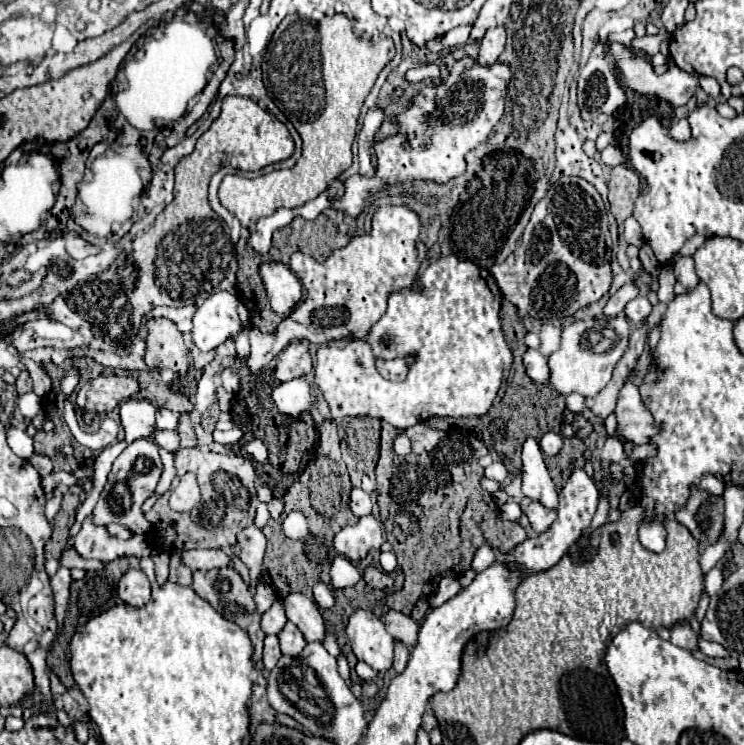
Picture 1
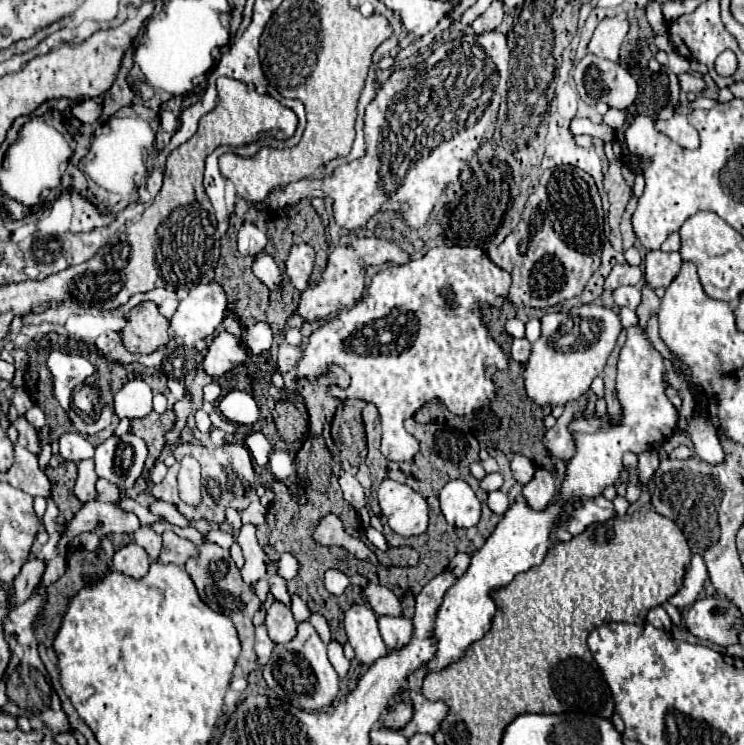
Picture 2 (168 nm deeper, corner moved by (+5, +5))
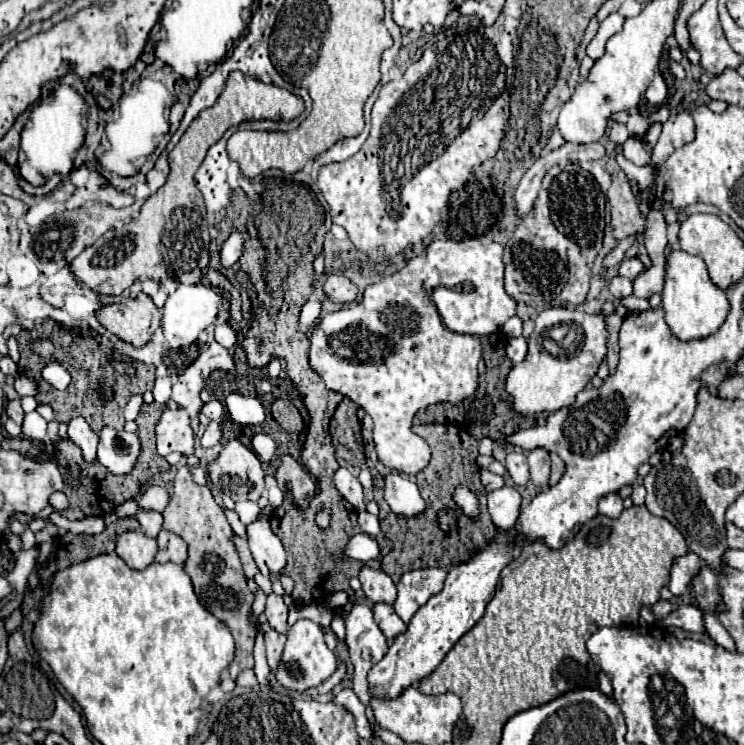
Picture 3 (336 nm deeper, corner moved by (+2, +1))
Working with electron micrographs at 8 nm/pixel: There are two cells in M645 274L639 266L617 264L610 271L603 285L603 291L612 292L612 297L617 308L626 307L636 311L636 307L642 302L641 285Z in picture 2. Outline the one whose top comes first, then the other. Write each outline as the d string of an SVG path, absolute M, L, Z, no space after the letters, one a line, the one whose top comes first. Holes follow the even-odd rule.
M617 264L610 271L610 275L606 278L603 285L603 291L612 292L616 288L622 286L641 286L644 282L645 274L639 266L625 264Z
M622 286L613 291L612 297L617 308L626 307L636 311L636 307L642 302L640 286Z

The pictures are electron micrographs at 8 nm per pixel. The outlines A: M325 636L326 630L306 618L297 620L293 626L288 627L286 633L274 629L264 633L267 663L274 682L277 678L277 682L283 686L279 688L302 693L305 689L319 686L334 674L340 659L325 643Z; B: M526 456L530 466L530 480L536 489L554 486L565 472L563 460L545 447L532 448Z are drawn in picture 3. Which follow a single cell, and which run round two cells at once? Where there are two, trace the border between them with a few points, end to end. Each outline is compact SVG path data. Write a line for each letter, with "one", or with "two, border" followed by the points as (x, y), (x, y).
A: two, border (286, 633), (279, 663), (273, 674)
B: two, border (550, 451), (549, 469), (548, 486)

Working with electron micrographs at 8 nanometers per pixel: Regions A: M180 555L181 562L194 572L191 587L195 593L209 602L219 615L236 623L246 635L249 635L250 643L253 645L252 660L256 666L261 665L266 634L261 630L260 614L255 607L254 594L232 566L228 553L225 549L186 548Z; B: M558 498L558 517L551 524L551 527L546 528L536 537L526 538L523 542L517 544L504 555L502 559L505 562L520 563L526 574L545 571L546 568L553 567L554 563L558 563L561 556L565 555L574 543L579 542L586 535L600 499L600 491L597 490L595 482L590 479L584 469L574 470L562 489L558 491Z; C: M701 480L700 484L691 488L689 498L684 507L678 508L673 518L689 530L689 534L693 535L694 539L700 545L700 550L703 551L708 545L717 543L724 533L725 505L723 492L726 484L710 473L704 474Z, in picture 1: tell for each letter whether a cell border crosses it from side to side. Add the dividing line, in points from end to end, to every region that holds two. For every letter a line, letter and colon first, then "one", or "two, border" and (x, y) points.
A: two, border (231, 566), (226, 565), (204, 571), (198, 569), (193, 571)
B: one
C: two, border (699, 484), (711, 494), (722, 495)

